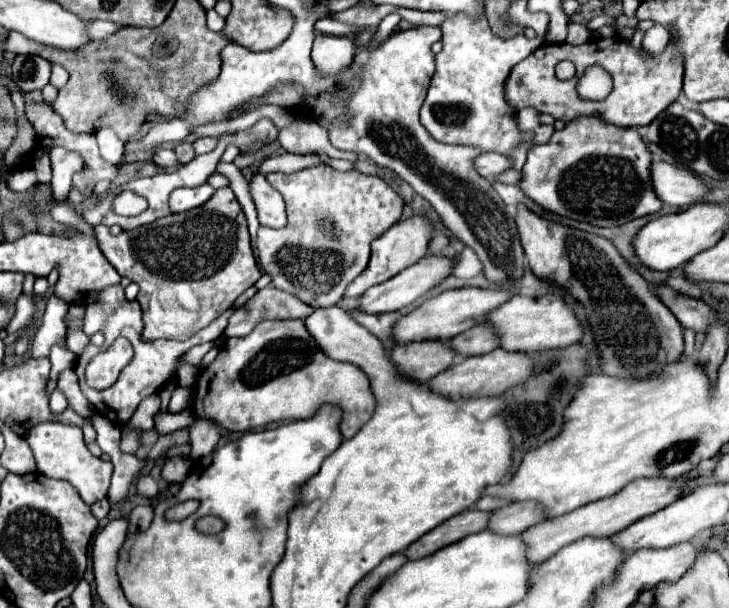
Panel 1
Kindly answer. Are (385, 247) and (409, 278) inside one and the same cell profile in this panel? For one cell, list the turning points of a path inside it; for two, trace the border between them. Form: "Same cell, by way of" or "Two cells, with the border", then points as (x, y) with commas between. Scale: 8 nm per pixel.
Two cells, with the border (357, 300), (370, 287), (392, 279), (392, 277), (401, 273), (410, 265), (415, 265), (427, 253)

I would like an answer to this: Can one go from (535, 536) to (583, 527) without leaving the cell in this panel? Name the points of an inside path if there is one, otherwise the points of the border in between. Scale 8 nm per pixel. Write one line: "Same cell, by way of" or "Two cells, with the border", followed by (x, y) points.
Same cell, by way of (559, 529)

